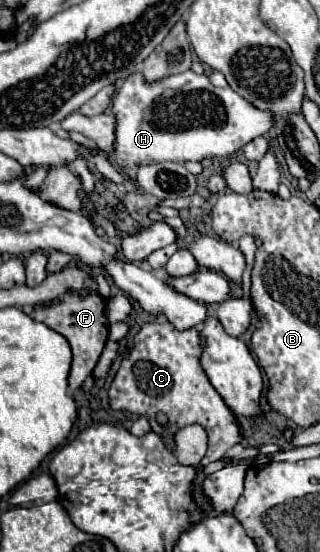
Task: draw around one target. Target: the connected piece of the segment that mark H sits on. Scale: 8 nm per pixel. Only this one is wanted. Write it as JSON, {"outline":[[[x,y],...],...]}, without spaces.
{"outline":[[[192,70],[152,86],[144,84],[142,74],[132,74],[120,86],[116,102],[112,100],[112,110],[118,122],[114,162],[120,168],[144,162],[200,162],[210,156],[228,156],[274,126],[272,112],[252,106],[232,88],[212,86],[206,74],[200,76]]]}

